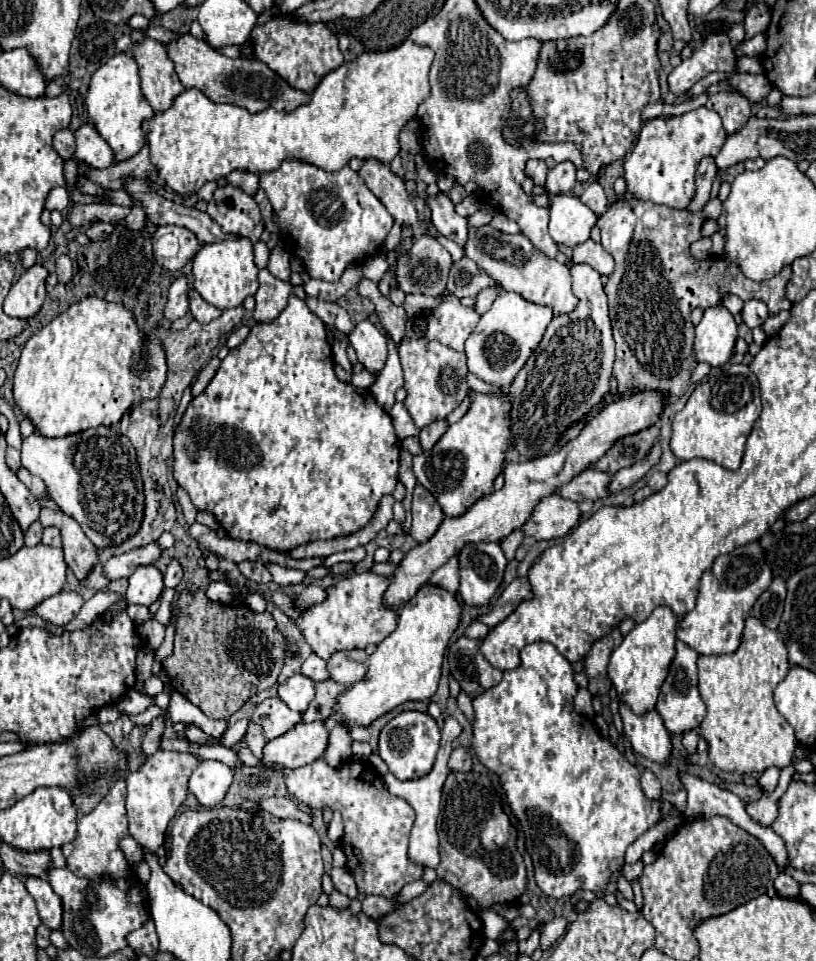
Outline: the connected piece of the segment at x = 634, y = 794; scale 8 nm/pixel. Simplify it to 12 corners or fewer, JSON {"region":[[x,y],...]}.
{"region":[[549,642],[473,698],[535,880],[605,890],[661,820]]}

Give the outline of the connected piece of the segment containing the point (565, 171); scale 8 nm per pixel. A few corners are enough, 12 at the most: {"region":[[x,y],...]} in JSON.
{"region":[[559,162],[549,170],[549,194],[567,194],[575,186],[575,164]]}

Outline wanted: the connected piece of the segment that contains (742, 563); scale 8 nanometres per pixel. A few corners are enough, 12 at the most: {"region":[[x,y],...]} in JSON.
{"region":[[759,542],[715,560],[677,624],[699,654],[731,654],[773,576]]}

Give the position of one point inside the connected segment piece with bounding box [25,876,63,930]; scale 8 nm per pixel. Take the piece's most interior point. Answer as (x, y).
(48, 905)

